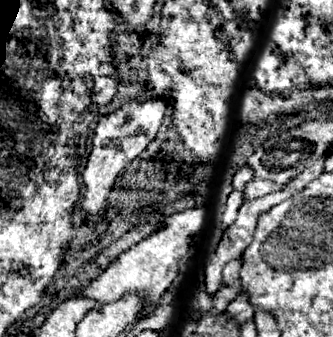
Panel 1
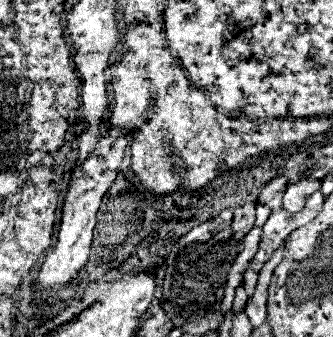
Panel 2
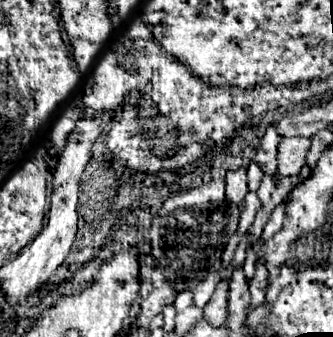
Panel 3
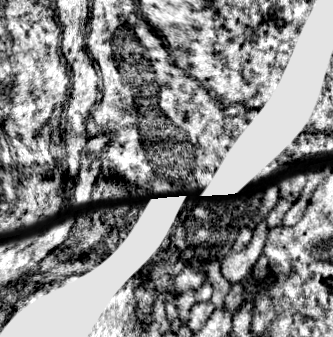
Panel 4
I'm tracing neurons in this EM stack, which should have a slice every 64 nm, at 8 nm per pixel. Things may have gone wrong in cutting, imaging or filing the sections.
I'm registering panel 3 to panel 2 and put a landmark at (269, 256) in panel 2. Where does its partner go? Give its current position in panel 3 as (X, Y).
(265, 226)

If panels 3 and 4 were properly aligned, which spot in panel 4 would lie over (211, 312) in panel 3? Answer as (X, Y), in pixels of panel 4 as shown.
(226, 310)

